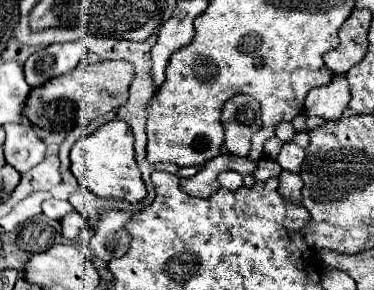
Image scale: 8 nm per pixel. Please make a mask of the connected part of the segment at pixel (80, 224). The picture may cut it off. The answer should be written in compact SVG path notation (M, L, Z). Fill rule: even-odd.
M71 211L69 215L65 215L65 219L61 219L61 233L67 237L67 239L77 239L77 235L87 227L87 221L83 219L83 215L79 211Z

